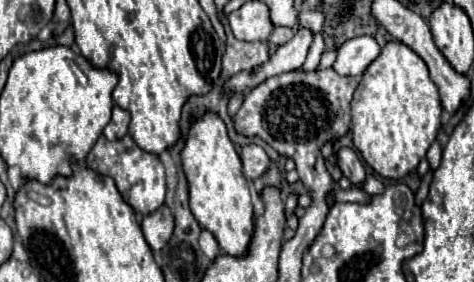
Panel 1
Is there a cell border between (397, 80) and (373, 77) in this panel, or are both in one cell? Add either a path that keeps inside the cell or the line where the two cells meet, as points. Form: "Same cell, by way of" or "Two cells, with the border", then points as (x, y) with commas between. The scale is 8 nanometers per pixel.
Same cell, by way of (395, 65), (387, 69)

